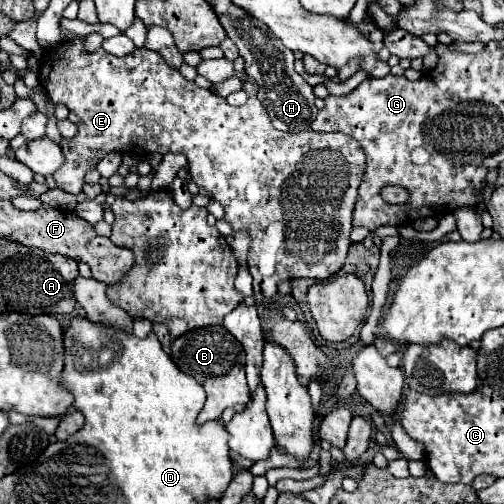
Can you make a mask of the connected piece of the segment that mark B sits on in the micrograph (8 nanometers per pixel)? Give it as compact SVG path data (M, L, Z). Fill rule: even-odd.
M222 325L194 329L178 339L174 339L172 341L172 359L184 373L192 375L206 389L206 403L196 419L200 425L210 419L220 419L220 415L226 407L232 407L236 403L246 405L250 401L250 389L248 389L246 377L244 377L246 353L244 353L242 345L236 341L236 337L230 335Z

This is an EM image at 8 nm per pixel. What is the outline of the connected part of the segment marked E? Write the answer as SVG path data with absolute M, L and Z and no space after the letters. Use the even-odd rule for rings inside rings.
M84 39L64 41L42 63L40 85L52 103L64 103L80 117L78 133L72 139L62 137L58 143L66 161L54 173L54 179L62 191L80 195L84 175L96 169L98 161L110 151L144 151L140 155L182 153L188 159L188 171L194 183L204 187L224 207L224 219L232 229L248 231L252 239L248 267L266 297L278 293L278 281L296 277L324 281L342 269L352 243L350 231L358 185L366 169L364 151L350 135L316 131L282 133L272 127L266 109L256 97L250 97L242 107L230 107L224 97L200 89L194 81L186 81L178 69L166 65L158 53L148 49L134 49L132 55L114 57L104 49L84 53Z

